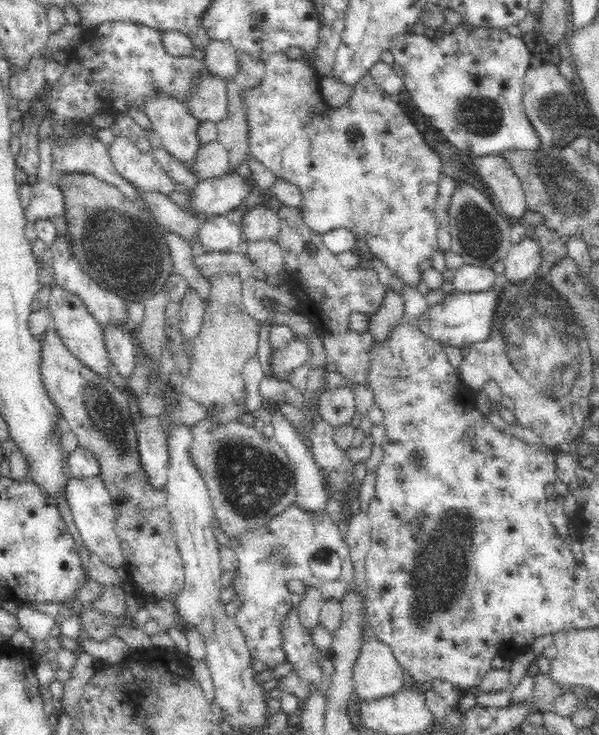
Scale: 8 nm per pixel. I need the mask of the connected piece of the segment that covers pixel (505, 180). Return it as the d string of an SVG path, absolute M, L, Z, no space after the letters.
M489 155L474 160L478 176L490 190L490 198L496 210L506 217L510 224L522 220L526 212L526 201L520 181L516 179L510 167L497 156Z

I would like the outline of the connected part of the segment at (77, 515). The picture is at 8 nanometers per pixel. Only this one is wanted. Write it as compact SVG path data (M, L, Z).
M72 475L67 478L64 491L75 524L87 548L98 555L104 564L112 568L116 569L123 565L123 550L115 533L114 505L102 476L76 477Z

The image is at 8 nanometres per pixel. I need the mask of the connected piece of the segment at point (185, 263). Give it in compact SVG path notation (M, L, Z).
M167 234L164 239L167 241L170 252L172 253L172 262L174 272L183 275L187 279L189 286L195 286L199 290L200 296L204 299L208 294L208 279L200 277L194 273L190 260L194 251L184 243L184 239L176 234Z

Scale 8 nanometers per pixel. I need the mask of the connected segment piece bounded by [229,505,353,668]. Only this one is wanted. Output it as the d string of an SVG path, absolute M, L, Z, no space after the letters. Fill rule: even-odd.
M296 505L284 510L283 513L268 519L262 526L252 526L246 528L244 532L229 535L229 546L234 550L236 556L236 569L234 570L234 578L230 582L230 588L234 590L233 599L238 600L238 612L232 619L238 626L238 629L244 634L244 638L248 648L251 650L252 656L256 660L260 660L269 668L274 668L288 660L286 651L284 650L284 624L286 618L295 608L292 607L288 589L290 580L302 580L307 583L310 588L318 589L324 600L340 602L347 592L353 588L353 562L349 555L349 548L346 540L341 538L338 526L333 524L329 517L323 516L323 519L316 519L312 515L301 511ZM334 552L341 560L341 572L336 580L327 580L323 577L316 577L311 571L308 562L312 558L322 555L329 555Z

